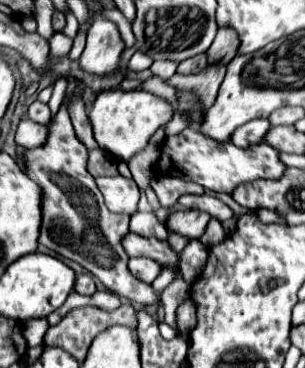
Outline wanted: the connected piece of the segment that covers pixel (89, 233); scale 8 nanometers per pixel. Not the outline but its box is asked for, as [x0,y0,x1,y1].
[25,105,161,307]

